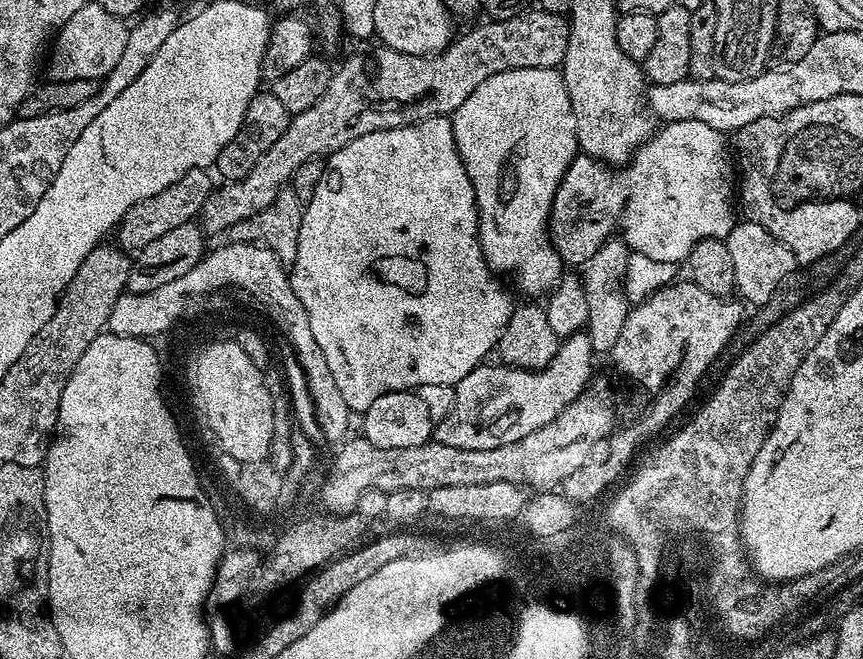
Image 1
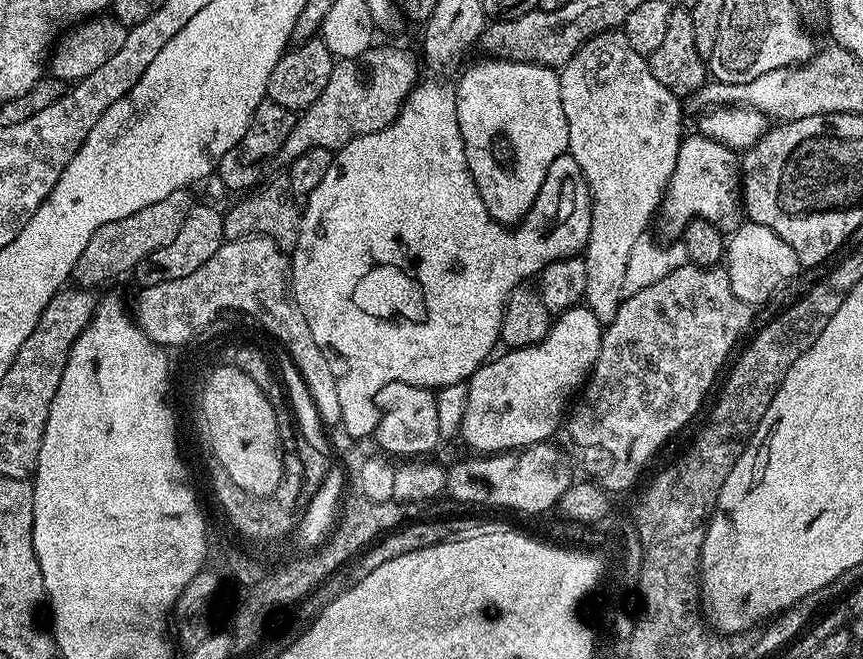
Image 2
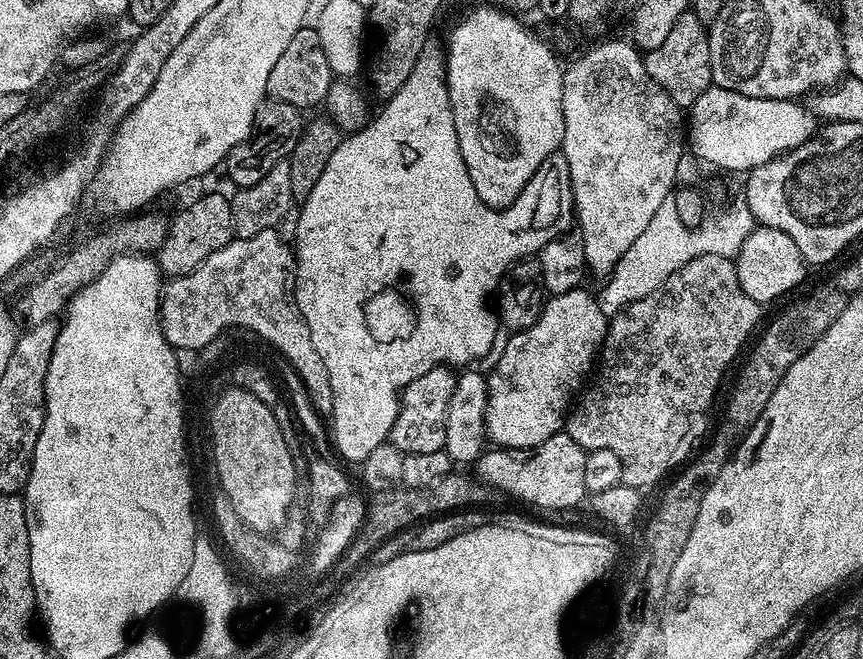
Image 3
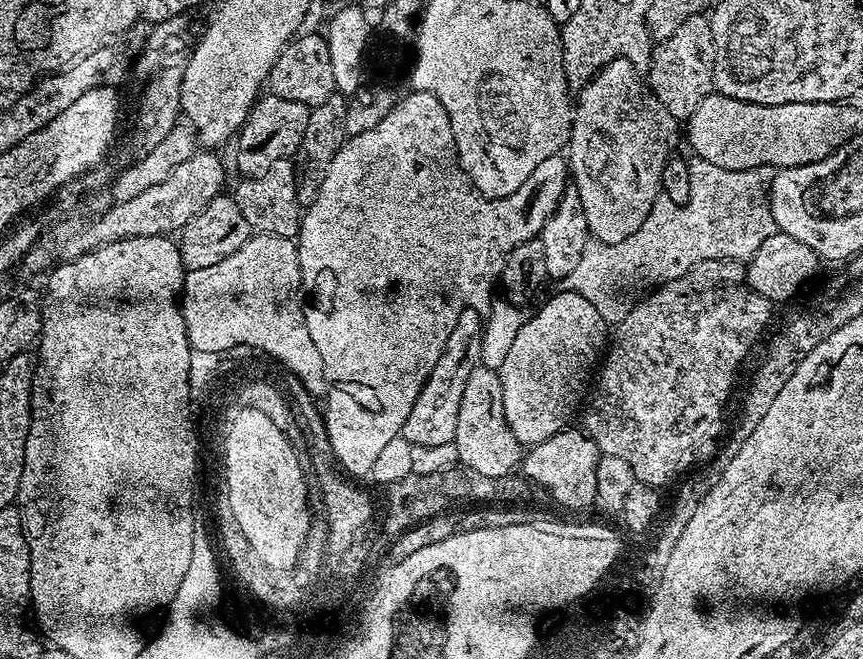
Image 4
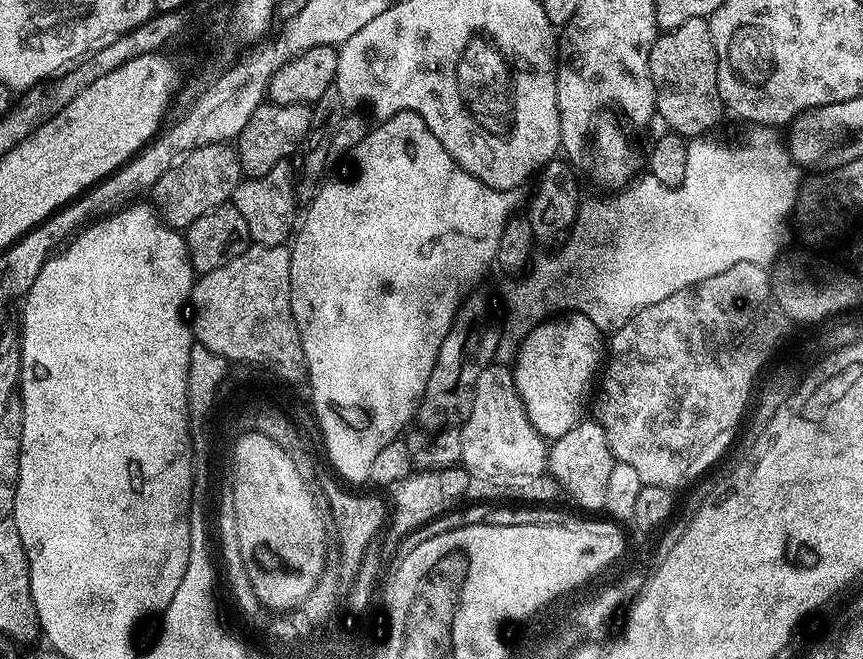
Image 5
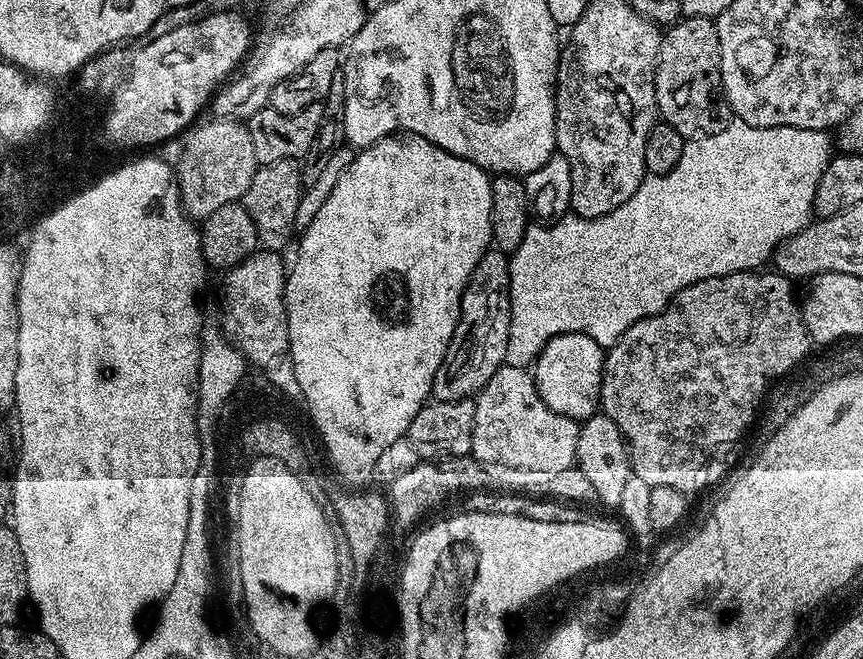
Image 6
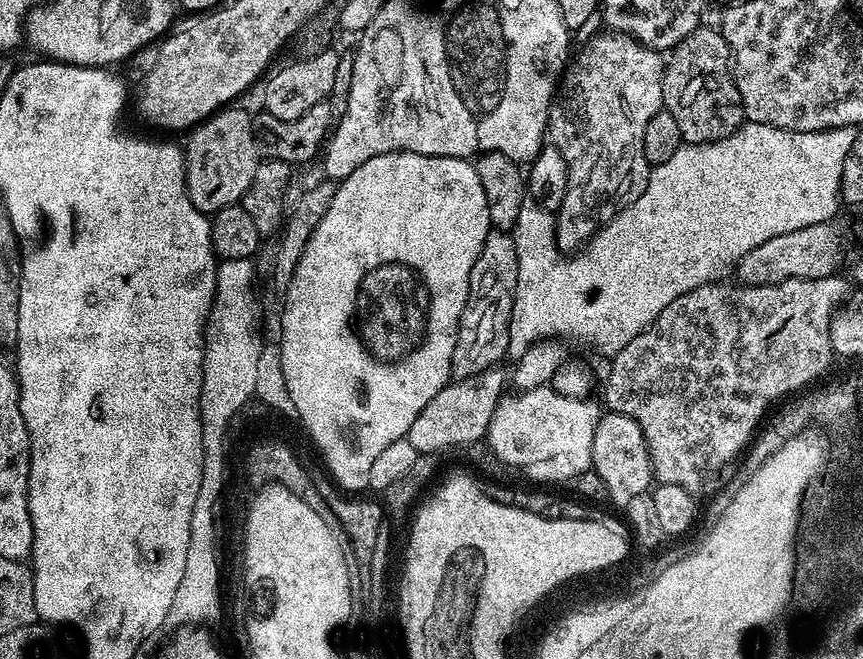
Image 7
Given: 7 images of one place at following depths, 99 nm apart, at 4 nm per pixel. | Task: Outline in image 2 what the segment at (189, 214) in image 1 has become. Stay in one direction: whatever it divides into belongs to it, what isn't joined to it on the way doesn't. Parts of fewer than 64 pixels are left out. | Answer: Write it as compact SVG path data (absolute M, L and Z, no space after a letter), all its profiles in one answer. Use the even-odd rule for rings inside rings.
M174 190L166 198L150 206L142 206L142 210L126 218L106 222L106 226L98 229L90 242L86 242L86 250L82 250L82 258L78 258L71 279L81 289L94 290L98 284L104 284L123 272L131 273L138 266L138 262L142 262L142 258L150 258L154 250L167 246L178 234L178 229L182 222L186 222L186 214L190 214L194 203L194 197L190 193L188 190Z

